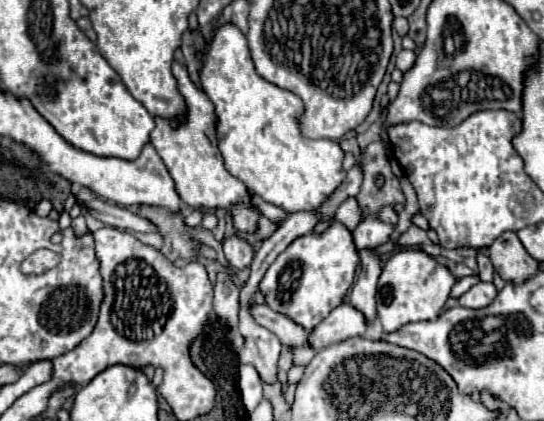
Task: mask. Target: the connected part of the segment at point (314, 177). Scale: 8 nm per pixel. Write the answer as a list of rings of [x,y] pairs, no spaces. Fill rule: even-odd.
[[[222,24],[214,32],[214,38],[206,44],[200,78],[202,78],[204,92],[216,106],[218,148],[222,152],[226,170],[238,180],[242,180],[264,202],[280,206],[290,214],[304,212],[304,210],[316,212],[344,182],[346,178],[346,172],[342,168],[344,150],[340,148],[340,144],[326,138],[312,140],[302,134],[298,118],[304,112],[304,102],[296,94],[282,90],[256,74],[246,36],[234,24]]]

